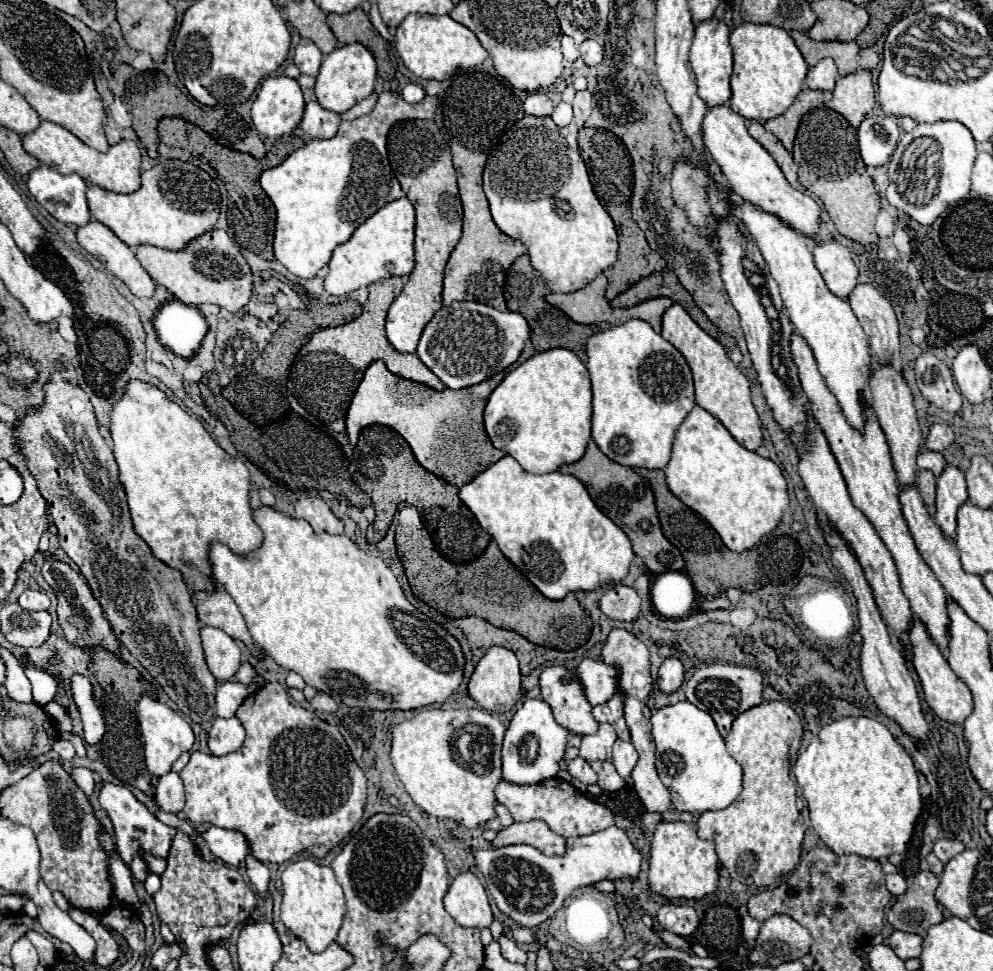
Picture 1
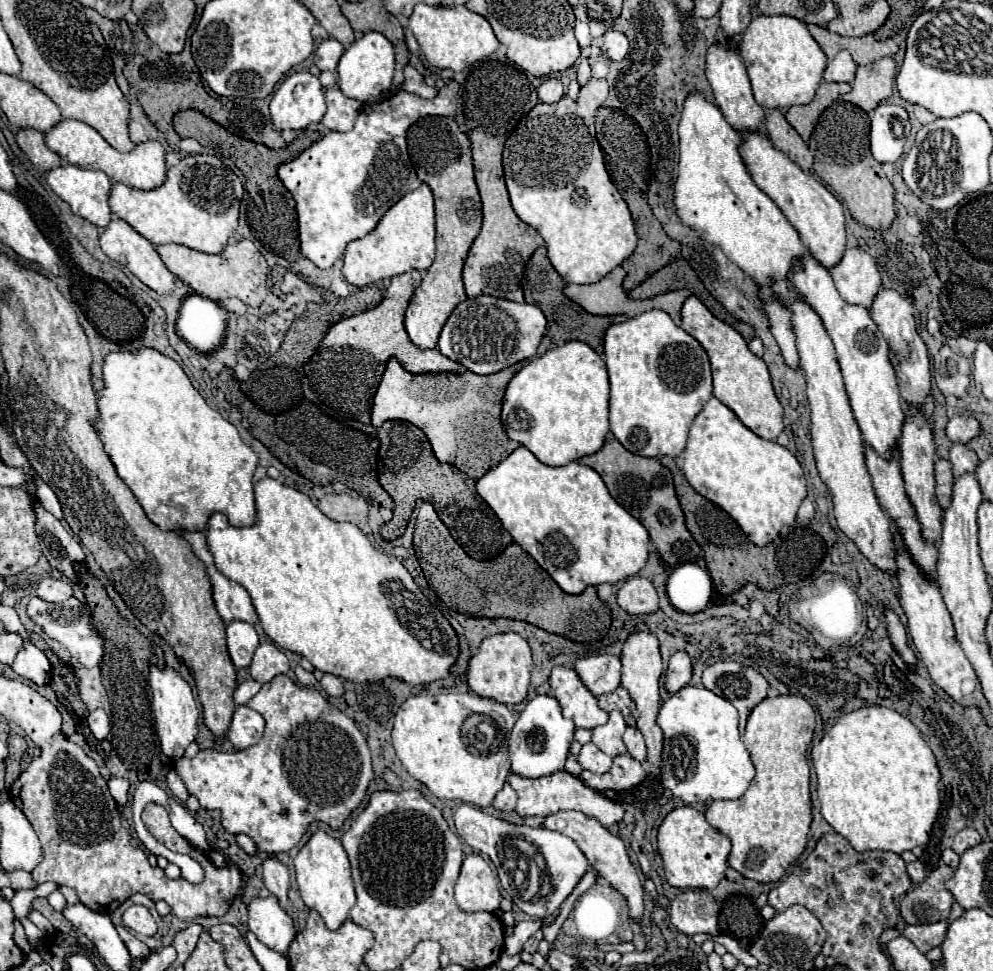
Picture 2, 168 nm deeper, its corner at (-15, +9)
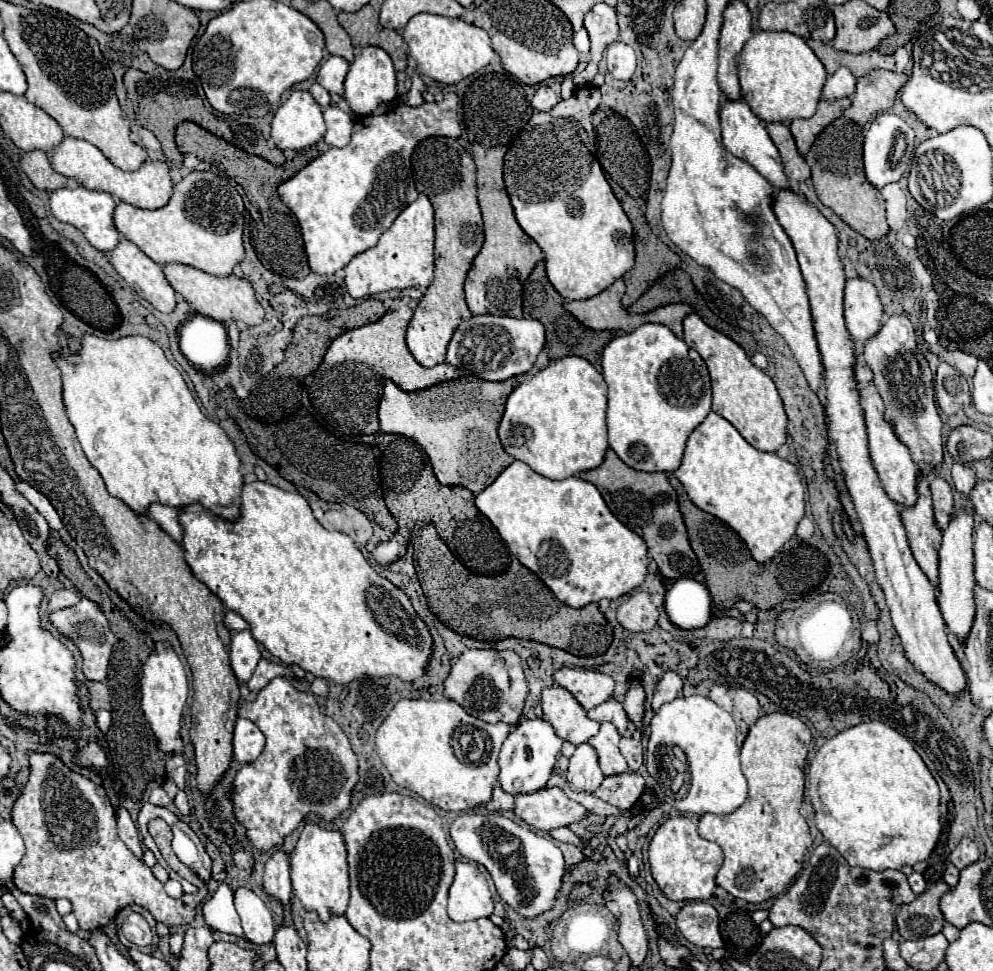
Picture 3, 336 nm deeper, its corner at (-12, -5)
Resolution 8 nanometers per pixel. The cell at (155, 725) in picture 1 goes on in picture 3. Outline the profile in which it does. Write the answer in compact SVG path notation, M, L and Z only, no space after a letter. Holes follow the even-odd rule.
M156 641L154 651L144 663L144 677L142 677L142 711L152 725L154 735L160 741L162 751L182 753L182 739L180 739L180 717L188 697L188 679L182 661L178 659L176 651L166 641Z

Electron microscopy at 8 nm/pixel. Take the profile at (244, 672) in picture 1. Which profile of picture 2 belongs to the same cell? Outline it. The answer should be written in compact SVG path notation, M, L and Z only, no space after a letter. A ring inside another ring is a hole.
M261 643L253 655L249 673L255 681L267 683L277 675L289 673L289 663L279 647L275 647L273 643Z

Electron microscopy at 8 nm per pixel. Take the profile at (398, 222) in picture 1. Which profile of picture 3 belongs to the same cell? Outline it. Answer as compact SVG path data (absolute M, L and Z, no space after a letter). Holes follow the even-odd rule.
M418 195L418 199L414 203L410 203L392 223L392 227L382 233L378 245L374 249L368 249L360 255L356 255L346 267L346 287L348 293L354 299L360 297L370 297L370 295L378 295L384 291L392 291L392 289L408 289L408 287L428 287L432 283L434 277L434 209L432 203L428 201L426 195Z

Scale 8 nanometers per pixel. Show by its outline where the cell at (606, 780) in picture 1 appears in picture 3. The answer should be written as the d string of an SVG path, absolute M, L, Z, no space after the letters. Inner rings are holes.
M620 773L604 777L602 785L594 791L596 797L604 799L610 805L616 805L620 811L630 809L644 791L644 777L638 773Z

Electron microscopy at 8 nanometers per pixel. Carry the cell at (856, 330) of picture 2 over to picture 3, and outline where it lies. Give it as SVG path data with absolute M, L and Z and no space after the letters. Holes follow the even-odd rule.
M858 361L856 363L856 369L854 369L854 375L856 375L856 381L858 381L858 391L860 391L860 397L862 397L862 409L864 409L864 421L866 421L866 431L868 431L868 445L870 445L870 457L872 457L872 463L878 471L878 477L882 481L882 487L884 491L888 493L888 497L892 501L896 501L900 507L912 507L918 499L918 493L916 493L916 485L918 485L918 467L916 463L912 461L910 457L910 451L904 443L900 443L900 439L894 435L892 427L884 421L884 403L882 403L882 397L878 395L874 383L872 383L872 373L870 369Z

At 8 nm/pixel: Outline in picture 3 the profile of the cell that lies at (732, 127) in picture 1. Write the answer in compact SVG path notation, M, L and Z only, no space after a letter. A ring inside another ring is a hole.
M776 191L774 211L798 253L798 263L802 267L802 275L804 275L808 299L810 299L814 335L818 341L822 369L824 369L828 437L832 441L832 451L838 459L838 465L842 469L848 495L856 507L856 515L862 525L862 537L872 557L876 581L886 595L894 629L900 635L906 657L908 661L914 663L916 671L926 675L944 691L956 695L966 689L966 675L948 643L948 637L944 631L946 625L936 603L936 589L928 581L928 577L922 573L918 563L914 561L912 551L908 547L898 505L892 499L888 499L878 479L878 473L870 461L864 411L860 407L860 393L854 379L858 343L852 341L844 323L842 299L844 299L846 279L844 279L842 261L838 257L838 231L824 215L818 213L814 205L804 201L804 197L800 197L794 191Z

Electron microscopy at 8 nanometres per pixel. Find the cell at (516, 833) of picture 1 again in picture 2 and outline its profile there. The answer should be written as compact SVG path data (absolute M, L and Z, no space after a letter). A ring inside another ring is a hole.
M559 811L559 813L547 815L545 821L543 821L543 827L551 829L551 831L559 831L559 833L571 837L577 843L577 847L587 855L587 859L591 861L593 869L597 869L603 879L607 879L619 893L625 895L625 899L629 903L629 915L633 919L641 919L641 915L643 915L643 887L641 887L641 879L635 873L635 869L633 869L633 865L631 865L631 861L627 857L625 843L617 835L611 835L595 819L591 819L591 817L587 817L587 815L579 813L579 811Z

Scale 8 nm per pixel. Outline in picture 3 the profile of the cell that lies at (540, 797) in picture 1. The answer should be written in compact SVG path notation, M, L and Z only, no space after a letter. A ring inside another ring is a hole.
M546 787L530 795L516 795L514 813L530 827L552 831L586 817L586 809L568 799L560 787Z

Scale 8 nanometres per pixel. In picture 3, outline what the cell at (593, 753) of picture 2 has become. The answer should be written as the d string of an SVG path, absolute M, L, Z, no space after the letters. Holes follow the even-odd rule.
M582 743L576 747L574 755L570 757L566 779L570 789L574 791L596 791L596 787L602 783L604 775L598 767L598 755L596 749L588 743Z

